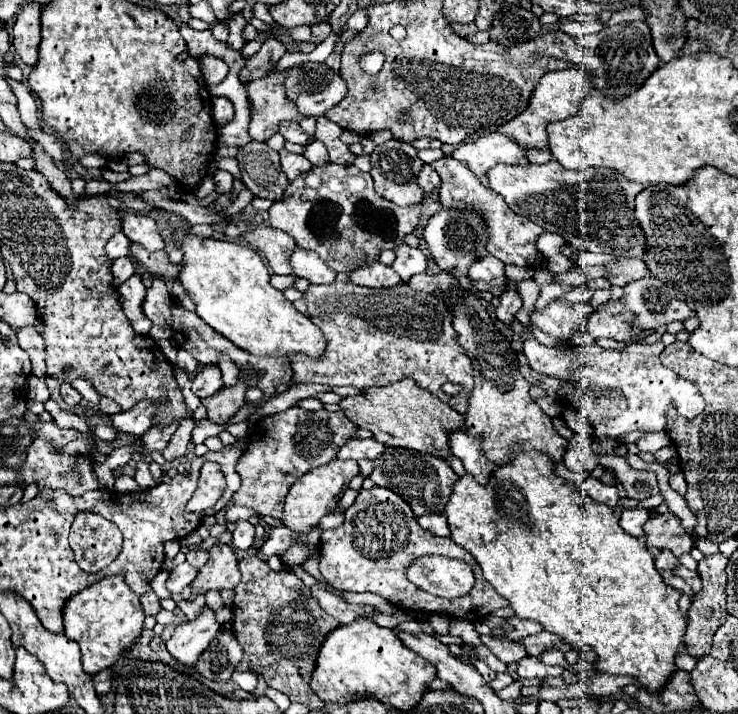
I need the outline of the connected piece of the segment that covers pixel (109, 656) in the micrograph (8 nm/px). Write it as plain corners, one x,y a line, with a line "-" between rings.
115,575
101,579
73,595
63,609
63,619
65,635
81,647
81,661
85,673
95,675
119,661
121,655
139,641
145,615
139,597
127,587
121,575

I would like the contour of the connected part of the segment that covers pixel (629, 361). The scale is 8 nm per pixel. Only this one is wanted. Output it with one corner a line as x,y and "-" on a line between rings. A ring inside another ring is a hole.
527,337
523,345
523,353
527,355
529,367
533,371
571,383
579,383
581,379
587,381
575,391
575,395
567,396
561,413
565,425
574,434
593,437
599,429
599,435
615,439
631,431
663,431
665,413
669,407
675,407
688,419
693,419
705,409
705,401
699,389
661,365
659,355
665,349
663,343
631,343
621,351
601,349
593,343
565,351
557,347
545,347
535,337

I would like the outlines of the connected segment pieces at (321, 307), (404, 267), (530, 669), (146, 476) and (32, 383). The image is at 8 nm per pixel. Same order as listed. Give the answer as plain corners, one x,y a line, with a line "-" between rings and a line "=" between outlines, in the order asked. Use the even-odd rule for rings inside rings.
335,281
331,285
309,285
307,293
295,301
295,309
309,317
323,333
329,343
321,361
313,361
302,353
290,355
289,363
293,369
295,383
325,383
325,385
351,385
357,389
369,389
379,385
389,385
401,381
403,377
415,379
421,389
437,395
443,403
447,403
457,413
465,415
469,391
473,391
473,365
471,359
461,351
461,345
455,341
455,331
451,325
453,311
447,305
429,293
413,291
411,287
399,283
391,289
367,289
359,287
351,281
-
443,383
461,383
463,391
459,397
447,397
441,391
=
401,245
401,247
395,249
395,253
397,253
397,259
395,259
395,263
391,267
401,277
403,283
407,283
417,273
425,273
427,267
429,267
427,257
423,255
421,249
415,249
415,247
409,247
409,245
=
523,657
518,661
517,674
521,678
539,678
559,677
563,675
563,667
549,667
545,663
541,663
539,657
=
147,462
139,463
137,465
137,473
135,473
135,481
139,485
141,491
153,488
157,485
157,482
151,475
149,467
147,467
=
29,375
29,379
27,379
27,395
33,401
45,403
49,399
49,389
45,385
45,379
39,379
35,375

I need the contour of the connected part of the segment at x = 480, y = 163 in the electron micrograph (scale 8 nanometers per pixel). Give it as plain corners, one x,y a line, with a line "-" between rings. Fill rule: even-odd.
489,133
479,137
477,141
457,147
453,159
465,161
467,167
473,173
477,173
477,179
483,185
487,185
487,177
485,177
487,171
497,163
513,163
513,165
527,163
525,149
501,133

